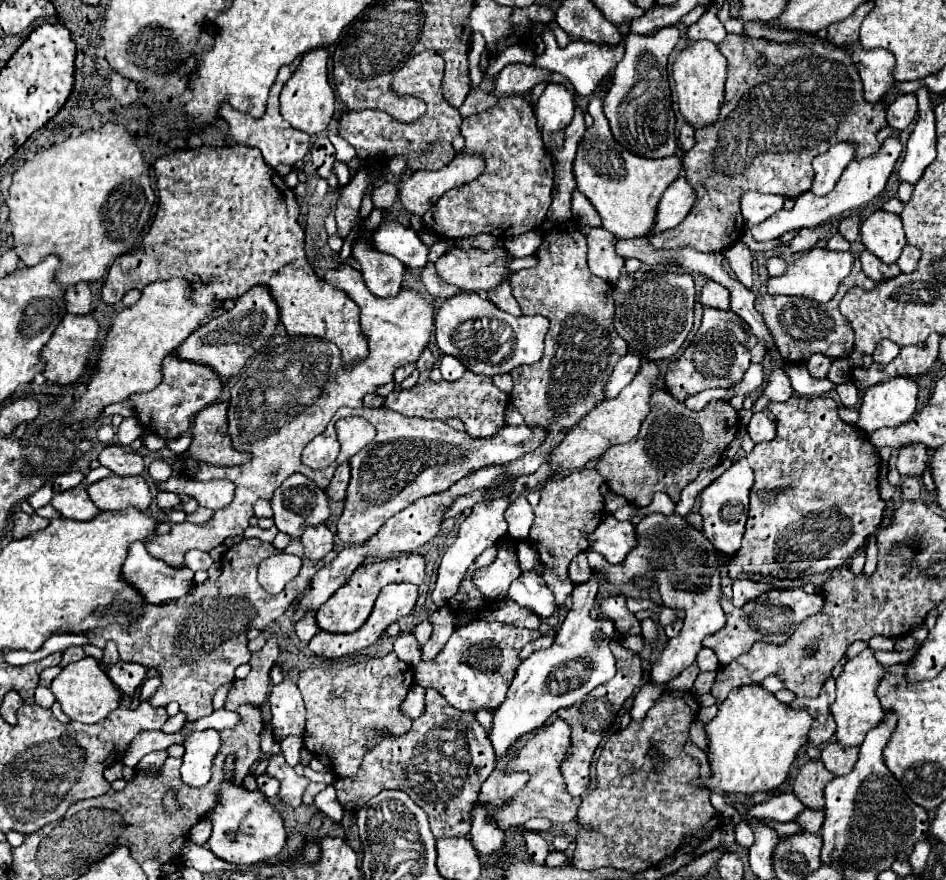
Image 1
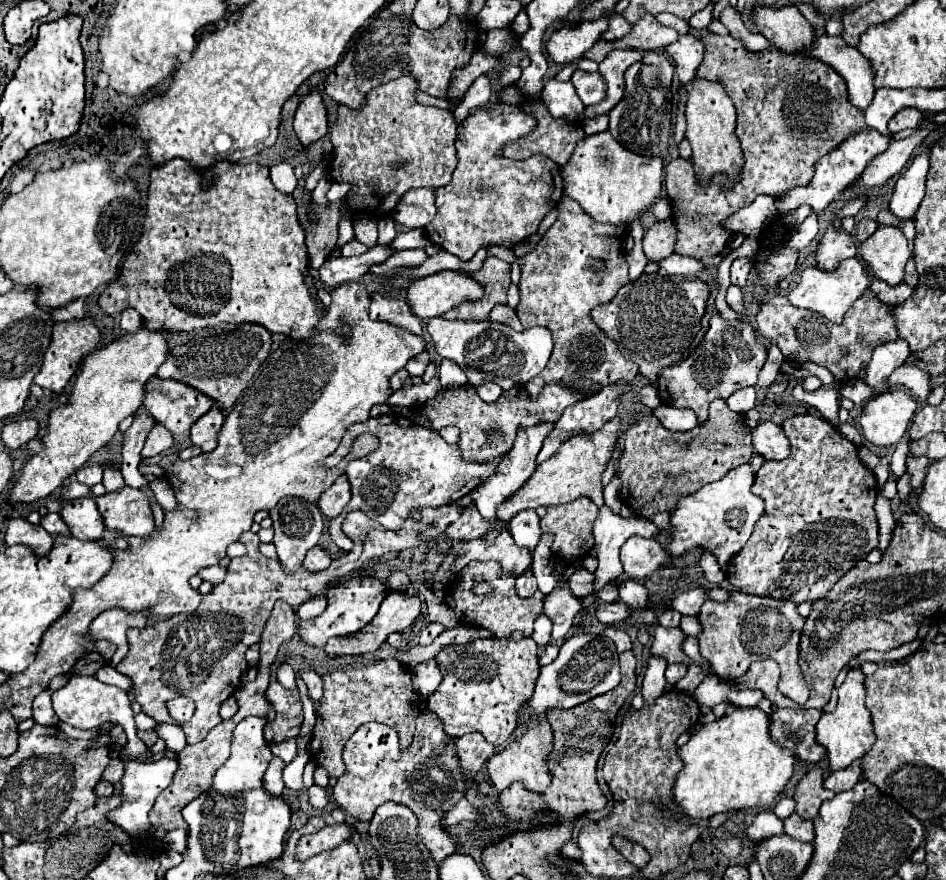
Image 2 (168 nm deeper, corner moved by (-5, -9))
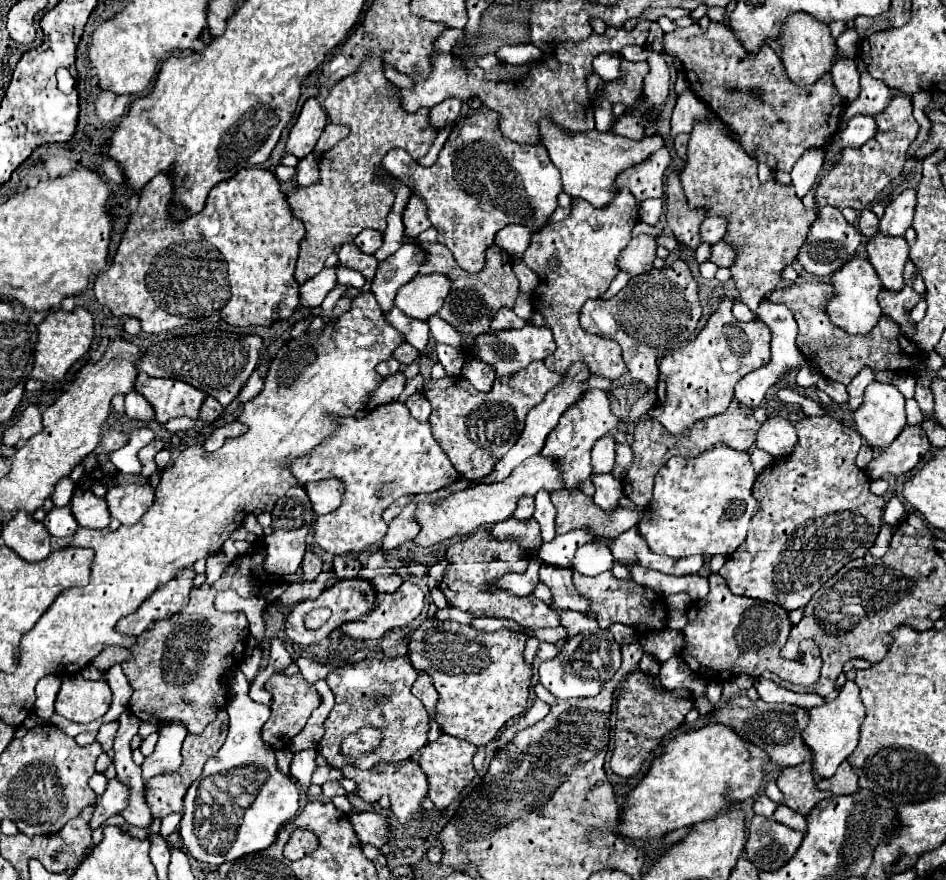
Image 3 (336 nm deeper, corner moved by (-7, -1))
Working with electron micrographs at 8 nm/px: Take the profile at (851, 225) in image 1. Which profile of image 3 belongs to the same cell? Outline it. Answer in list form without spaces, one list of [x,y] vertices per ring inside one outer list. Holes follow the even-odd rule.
[[[864,209],[860,213],[860,219],[858,219],[858,229],[862,235],[866,237],[872,237],[878,233],[878,217],[870,211],[870,209]]]

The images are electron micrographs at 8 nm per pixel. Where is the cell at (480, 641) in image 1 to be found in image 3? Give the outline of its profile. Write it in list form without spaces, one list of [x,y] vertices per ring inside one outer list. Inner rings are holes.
[[[426,619],[418,629],[414,629],[408,637],[408,659],[412,667],[420,673],[426,673],[436,691],[440,693],[438,701],[438,717],[436,723],[440,729],[452,737],[470,741],[474,745],[486,745],[490,743],[496,733],[504,727],[504,723],[528,709],[528,689],[530,689],[530,677],[532,669],[524,663],[522,651],[526,647],[526,637],[520,633],[512,633],[506,629],[488,633],[478,631],[470,625],[460,625],[452,619]]]

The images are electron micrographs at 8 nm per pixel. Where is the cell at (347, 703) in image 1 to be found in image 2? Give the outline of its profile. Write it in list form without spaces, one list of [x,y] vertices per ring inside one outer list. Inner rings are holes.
[[[384,659],[368,667],[350,671],[330,671],[322,675],[324,697],[316,705],[316,725],[310,741],[312,759],[322,765],[330,777],[342,777],[346,765],[342,759],[344,745],[352,737],[354,729],[368,721],[378,721],[394,727],[400,735],[400,743],[406,747],[414,737],[414,721],[420,715],[420,697],[412,687],[410,671],[396,659]]]

